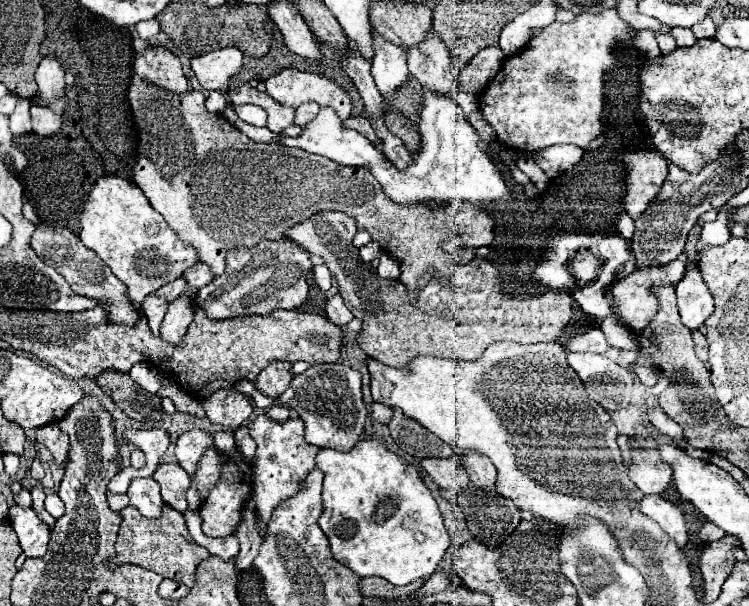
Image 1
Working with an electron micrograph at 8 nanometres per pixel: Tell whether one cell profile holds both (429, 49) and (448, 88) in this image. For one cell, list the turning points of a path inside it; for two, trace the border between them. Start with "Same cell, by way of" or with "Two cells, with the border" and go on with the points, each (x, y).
Same cell, by way of (438, 65), (443, 85)

